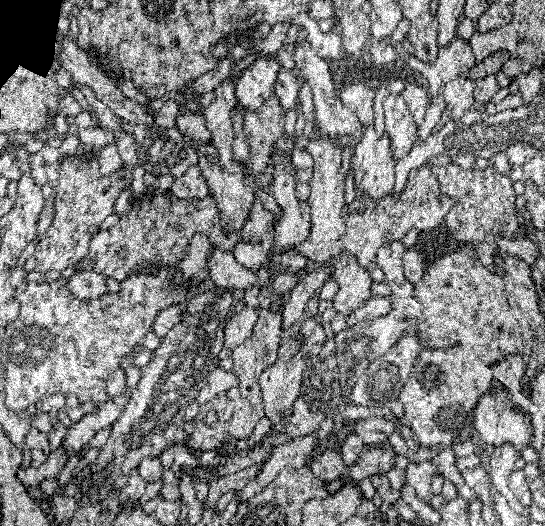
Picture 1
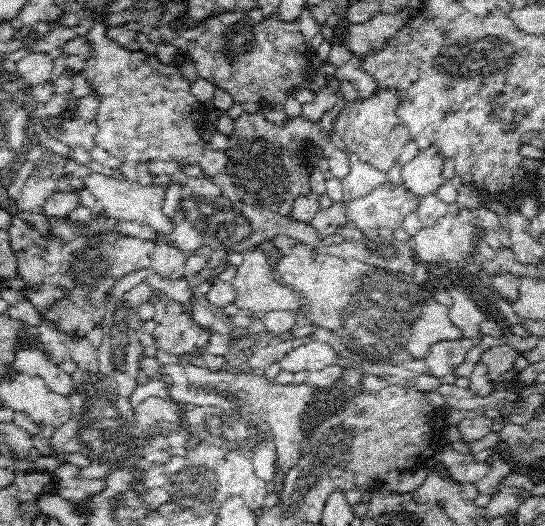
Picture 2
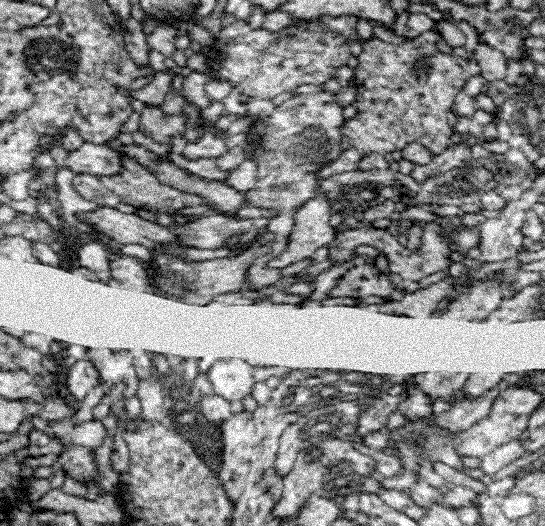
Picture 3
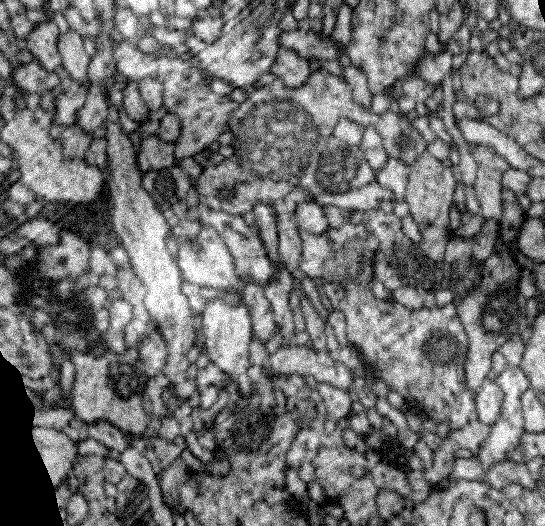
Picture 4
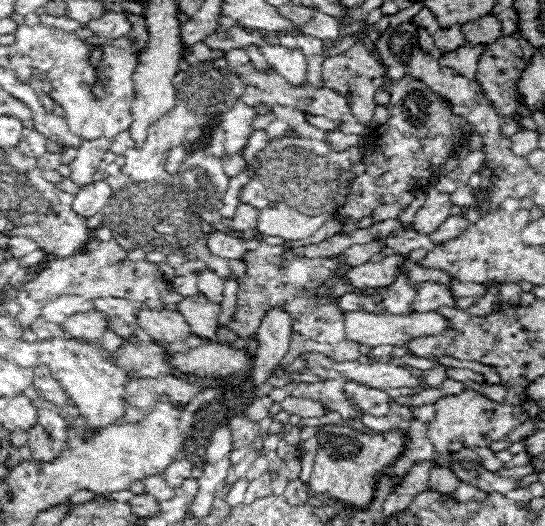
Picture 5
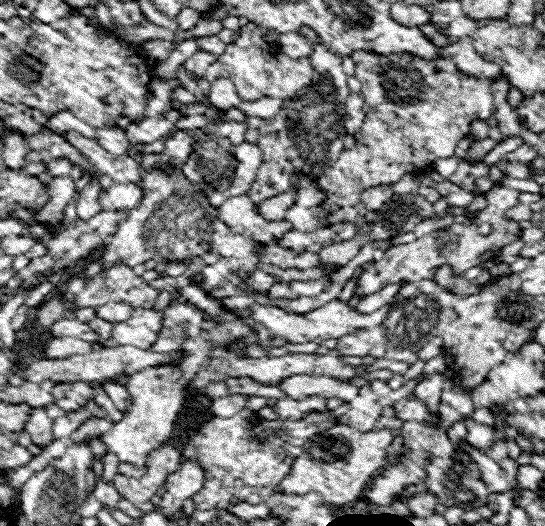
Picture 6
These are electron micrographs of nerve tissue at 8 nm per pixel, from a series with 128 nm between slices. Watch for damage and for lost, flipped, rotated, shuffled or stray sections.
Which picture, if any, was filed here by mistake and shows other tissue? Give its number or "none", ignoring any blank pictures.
none

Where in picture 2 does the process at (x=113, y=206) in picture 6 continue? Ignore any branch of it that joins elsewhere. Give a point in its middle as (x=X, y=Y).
(x=424, y=175)

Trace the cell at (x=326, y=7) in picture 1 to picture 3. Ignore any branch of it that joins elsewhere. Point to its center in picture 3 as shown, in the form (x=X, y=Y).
(x=15, y=188)

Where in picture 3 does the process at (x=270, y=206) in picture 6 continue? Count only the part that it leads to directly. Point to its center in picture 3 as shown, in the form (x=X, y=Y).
(x=348, y=162)

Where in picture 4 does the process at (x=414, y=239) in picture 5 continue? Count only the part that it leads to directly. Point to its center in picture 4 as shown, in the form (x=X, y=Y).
(x=315, y=327)

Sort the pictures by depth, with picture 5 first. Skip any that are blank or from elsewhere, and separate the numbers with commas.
5, 4, 6, 1, 3, 2

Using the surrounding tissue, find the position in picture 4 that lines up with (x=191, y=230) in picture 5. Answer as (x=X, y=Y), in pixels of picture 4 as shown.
(x=278, y=171)

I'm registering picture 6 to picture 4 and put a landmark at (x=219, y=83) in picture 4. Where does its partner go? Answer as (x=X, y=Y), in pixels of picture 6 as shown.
(x=90, y=265)

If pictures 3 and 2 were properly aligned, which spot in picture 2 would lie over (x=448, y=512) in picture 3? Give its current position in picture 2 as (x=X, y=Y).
(x=65, y=498)

